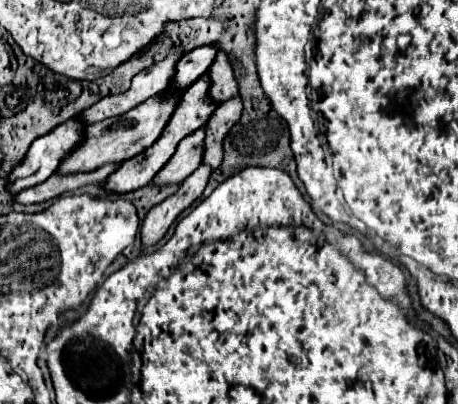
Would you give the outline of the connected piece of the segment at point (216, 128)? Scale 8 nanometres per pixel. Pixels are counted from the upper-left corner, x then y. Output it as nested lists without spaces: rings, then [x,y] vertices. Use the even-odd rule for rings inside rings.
[[[240,98],[226,100],[216,106],[210,120],[204,124],[206,132],[206,152],[202,164],[216,170],[222,162],[222,140],[228,134],[228,130],[238,122],[238,116],[242,114],[242,102]]]

